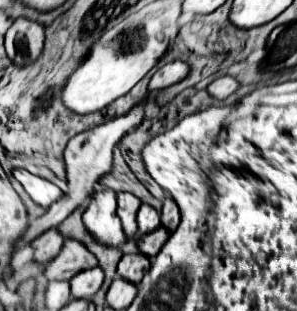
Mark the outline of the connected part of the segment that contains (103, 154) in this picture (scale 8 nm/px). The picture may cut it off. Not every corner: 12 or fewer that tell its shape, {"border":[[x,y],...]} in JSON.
{"border":[[129,114],[73,136],[65,150],[61,200],[19,240],[19,248],[61,224],[111,170],[113,148],[143,120]]}

